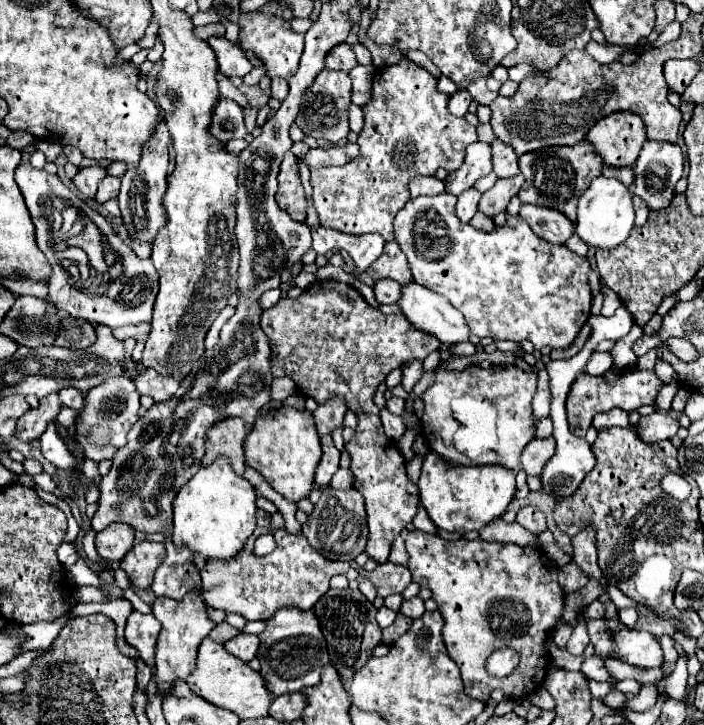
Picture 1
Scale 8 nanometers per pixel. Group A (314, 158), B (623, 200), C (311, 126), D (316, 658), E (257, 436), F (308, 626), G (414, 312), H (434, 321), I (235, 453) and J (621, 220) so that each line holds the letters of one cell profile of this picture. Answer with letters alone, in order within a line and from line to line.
A
B J
C
D F
E
G H
I

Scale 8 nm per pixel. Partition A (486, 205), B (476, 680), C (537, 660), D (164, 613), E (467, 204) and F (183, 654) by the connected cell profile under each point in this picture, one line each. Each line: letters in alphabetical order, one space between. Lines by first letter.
A
B C
D F
E

